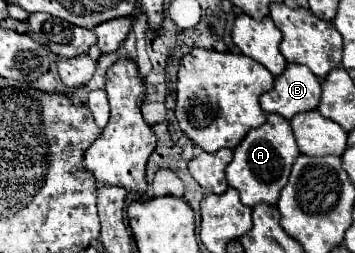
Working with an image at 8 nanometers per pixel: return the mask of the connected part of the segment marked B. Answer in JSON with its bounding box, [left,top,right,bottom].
[260,63,320,119]

